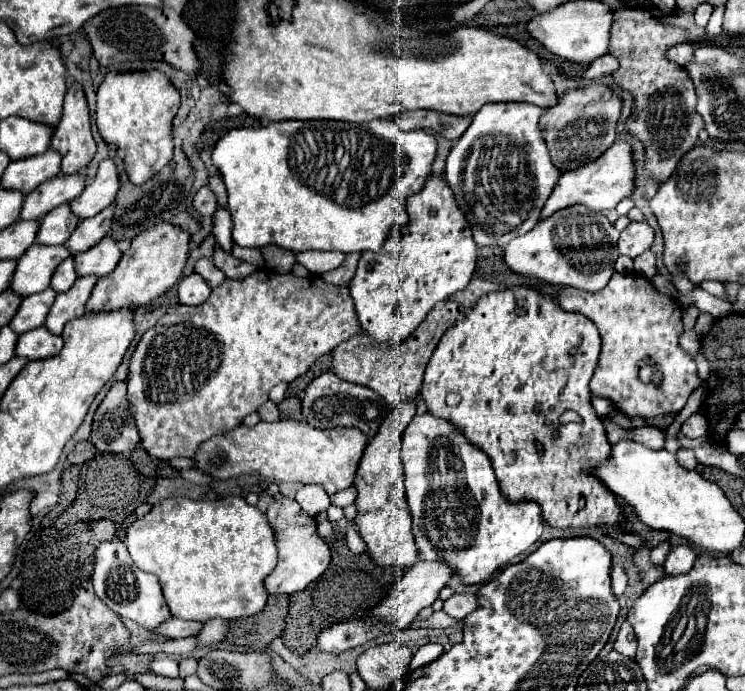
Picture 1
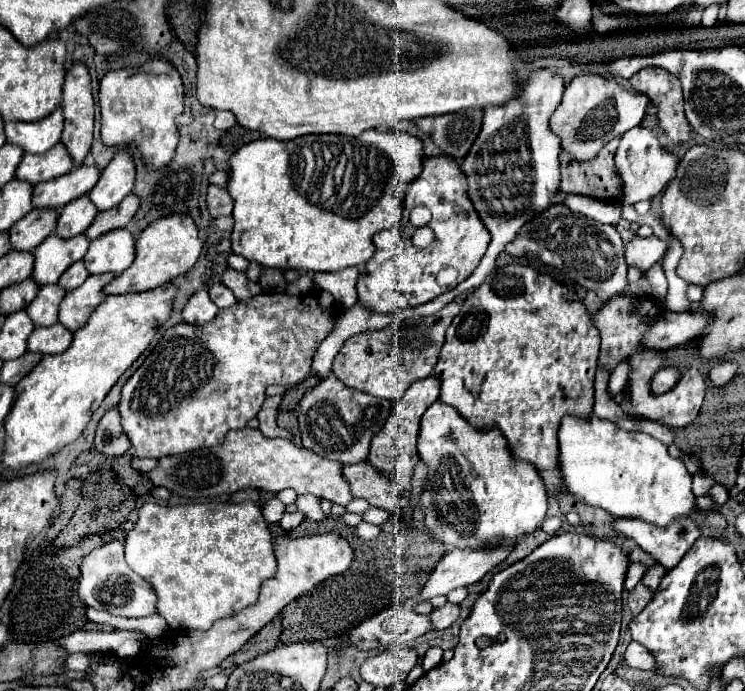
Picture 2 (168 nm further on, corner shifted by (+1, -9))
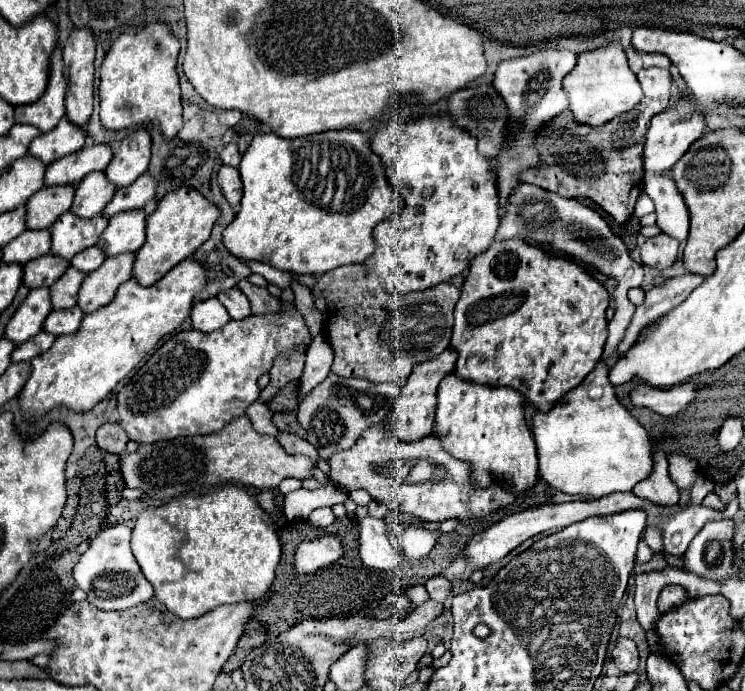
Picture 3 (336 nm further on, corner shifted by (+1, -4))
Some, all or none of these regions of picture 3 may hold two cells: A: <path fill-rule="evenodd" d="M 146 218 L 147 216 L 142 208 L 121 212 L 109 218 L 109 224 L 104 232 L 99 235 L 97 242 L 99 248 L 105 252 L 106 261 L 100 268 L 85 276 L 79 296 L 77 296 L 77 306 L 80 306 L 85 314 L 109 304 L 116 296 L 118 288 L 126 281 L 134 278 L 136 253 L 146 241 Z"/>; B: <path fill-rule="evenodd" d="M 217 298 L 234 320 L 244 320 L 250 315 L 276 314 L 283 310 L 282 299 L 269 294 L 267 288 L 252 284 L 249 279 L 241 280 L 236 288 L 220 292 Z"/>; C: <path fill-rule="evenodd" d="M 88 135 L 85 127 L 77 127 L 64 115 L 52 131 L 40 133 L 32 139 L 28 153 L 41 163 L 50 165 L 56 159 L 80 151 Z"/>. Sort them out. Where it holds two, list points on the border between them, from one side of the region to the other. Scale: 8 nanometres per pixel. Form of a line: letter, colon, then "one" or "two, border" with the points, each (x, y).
A: two, border (135, 253), (133, 251), (126, 251), (106, 257)
B: two, border (237, 286), (249, 301), (252, 314)
C: one

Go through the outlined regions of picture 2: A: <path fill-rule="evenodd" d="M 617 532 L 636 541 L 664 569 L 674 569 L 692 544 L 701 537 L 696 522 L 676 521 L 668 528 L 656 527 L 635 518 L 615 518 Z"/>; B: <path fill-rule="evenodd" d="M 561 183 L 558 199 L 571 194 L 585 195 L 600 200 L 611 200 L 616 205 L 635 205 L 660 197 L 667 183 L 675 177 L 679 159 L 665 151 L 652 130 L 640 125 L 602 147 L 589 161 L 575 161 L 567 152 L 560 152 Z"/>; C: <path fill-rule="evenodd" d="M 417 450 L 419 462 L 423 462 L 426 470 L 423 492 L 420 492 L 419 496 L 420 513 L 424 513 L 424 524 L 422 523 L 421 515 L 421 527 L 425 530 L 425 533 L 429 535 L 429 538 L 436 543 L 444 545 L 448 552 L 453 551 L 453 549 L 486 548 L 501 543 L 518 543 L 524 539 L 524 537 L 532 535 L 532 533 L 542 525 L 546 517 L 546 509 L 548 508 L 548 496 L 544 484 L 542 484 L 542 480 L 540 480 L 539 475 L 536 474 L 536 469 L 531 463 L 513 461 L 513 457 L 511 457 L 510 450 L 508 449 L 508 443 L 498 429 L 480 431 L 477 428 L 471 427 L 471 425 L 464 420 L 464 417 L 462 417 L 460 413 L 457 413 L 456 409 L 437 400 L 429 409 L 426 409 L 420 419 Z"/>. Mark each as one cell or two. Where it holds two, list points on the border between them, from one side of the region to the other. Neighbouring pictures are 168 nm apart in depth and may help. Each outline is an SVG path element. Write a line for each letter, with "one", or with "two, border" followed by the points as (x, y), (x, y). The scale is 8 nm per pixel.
A: one
B: two, border (621, 136), (612, 159), (614, 172), (620, 180), (620, 192), (612, 200)
C: one

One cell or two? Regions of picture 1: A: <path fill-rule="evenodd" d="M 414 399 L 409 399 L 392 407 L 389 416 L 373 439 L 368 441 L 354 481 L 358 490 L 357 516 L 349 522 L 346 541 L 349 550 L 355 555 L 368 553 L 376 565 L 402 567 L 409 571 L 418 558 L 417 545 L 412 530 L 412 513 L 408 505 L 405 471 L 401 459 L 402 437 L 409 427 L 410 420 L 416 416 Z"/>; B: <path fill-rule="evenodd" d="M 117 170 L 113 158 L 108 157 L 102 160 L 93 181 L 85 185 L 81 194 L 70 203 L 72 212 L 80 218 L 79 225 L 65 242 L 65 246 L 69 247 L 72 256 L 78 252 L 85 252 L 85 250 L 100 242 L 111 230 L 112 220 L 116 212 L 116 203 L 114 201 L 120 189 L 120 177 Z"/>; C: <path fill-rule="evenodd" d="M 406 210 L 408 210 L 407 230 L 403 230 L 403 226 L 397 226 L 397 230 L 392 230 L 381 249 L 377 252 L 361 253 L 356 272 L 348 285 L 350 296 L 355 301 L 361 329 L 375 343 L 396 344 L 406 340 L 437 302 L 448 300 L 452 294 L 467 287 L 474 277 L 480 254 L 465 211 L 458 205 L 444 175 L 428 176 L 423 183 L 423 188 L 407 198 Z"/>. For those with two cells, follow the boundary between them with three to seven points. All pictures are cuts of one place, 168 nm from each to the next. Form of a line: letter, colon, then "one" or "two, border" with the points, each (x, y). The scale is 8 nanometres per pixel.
A: two, border (355, 521), (357, 531), (366, 546), (366, 551)
B: two, border (113, 203), (94, 215), (80, 219)
C: one

